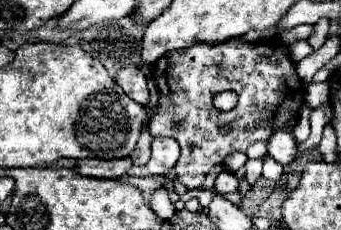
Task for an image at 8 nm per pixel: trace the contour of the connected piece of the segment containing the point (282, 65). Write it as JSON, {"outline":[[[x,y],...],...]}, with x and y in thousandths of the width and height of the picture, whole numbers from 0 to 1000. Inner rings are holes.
{"outline":[[[707,174],[642,191],[589,183],[589,200],[554,200],[554,217],[507,217],[507,235],[472,243],[449,278],[443,339],[466,383],[466,487],[437,522],[437,574],[443,591],[501,591],[525,617],[531,678],[513,713],[513,765],[554,826],[584,817],[613,739],[636,704],[654,704],[666,670],[695,652],[718,661],[742,617],[783,609],[806,565],[836,557],[848,513],[877,504],[877,478],[894,443],[894,374],[883,365],[836,200],[818,183],[806,183],[806,200],[795,183],[748,183],[730,200]],[[660,391],[689,400],[701,426],[677,487],[642,487],[625,461],[625,417]],[[654,548],[672,548],[672,565],[654,574]]]}

